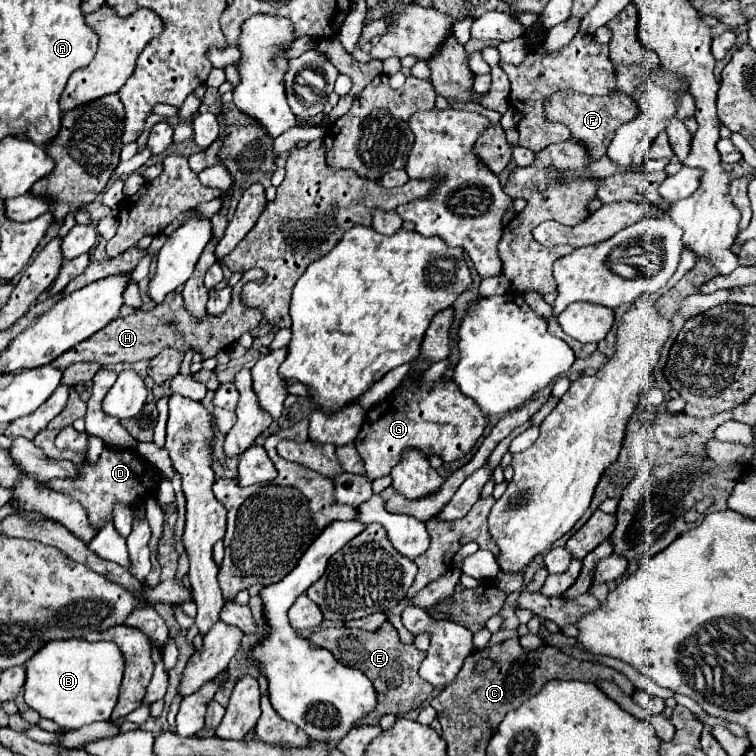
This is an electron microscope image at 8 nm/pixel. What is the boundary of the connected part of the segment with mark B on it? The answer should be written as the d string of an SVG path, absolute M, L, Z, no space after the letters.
M49 640L27 660L25 702L37 710L41 718L49 718L67 730L81 728L91 722L109 720L123 678L123 656L111 642Z

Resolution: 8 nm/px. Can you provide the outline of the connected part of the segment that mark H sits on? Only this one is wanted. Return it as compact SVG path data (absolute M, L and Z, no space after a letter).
M261 268L247 270L243 274L243 278L235 284L231 304L227 306L227 310L221 316L207 314L205 318L193 318L185 310L185 302L183 302L181 292L173 292L171 296L167 296L167 300L163 304L157 304L151 312L135 312L125 318L117 316L115 320L111 320L111 324L107 324L95 336L91 336L91 340L77 344L75 348L71 348L71 352L65 352L65 356L59 356L53 362L59 364L59 368L67 368L69 364L83 362L83 360L97 362L101 366L109 366L109 364L117 364L117 362L151 360L165 348L175 348L179 352L193 348L195 352L203 354L203 360L213 358L217 352L229 350L233 346L233 342L239 340L239 336L243 336L245 332L251 332L253 328L259 326L259 320L263 318L263 314L257 308L243 308L239 304L239 292L245 282L263 280L263 276L265 276L265 272Z

